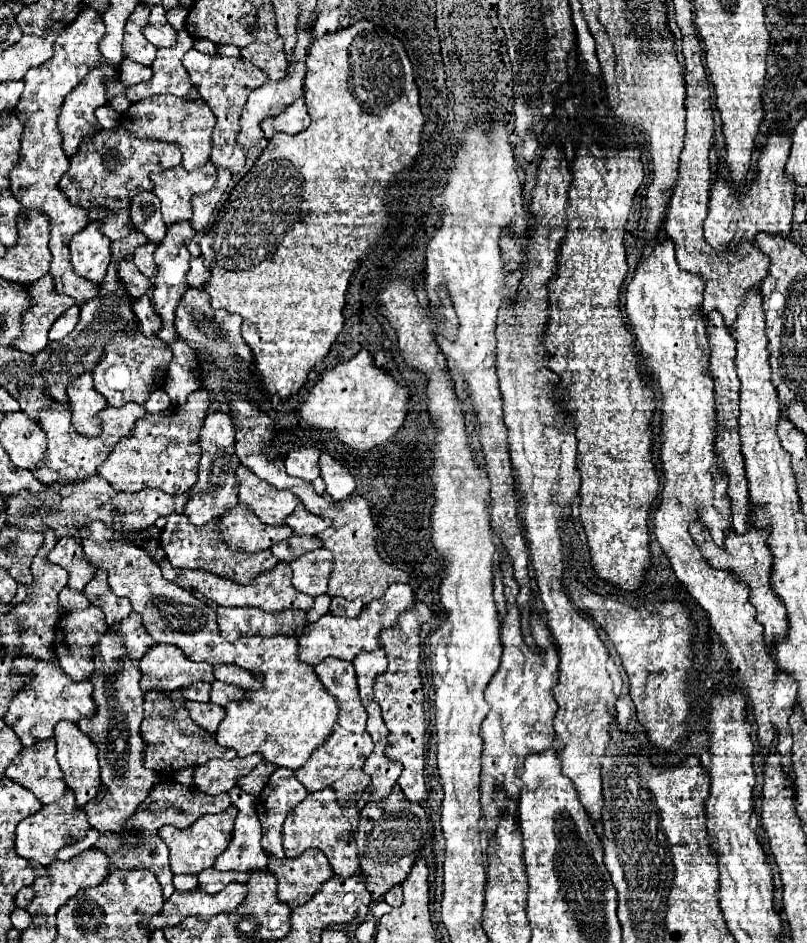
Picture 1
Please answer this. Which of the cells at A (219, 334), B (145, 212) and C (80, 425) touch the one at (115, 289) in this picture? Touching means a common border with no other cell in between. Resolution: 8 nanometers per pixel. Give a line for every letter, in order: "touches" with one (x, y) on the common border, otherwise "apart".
A: apart
B: touches (142, 233)
C: touches (71, 381)

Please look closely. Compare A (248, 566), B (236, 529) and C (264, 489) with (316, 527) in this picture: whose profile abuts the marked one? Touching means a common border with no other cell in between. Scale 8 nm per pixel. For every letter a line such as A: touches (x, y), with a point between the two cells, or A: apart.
A: apart
B: touches (290, 527)
C: touches (292, 514)

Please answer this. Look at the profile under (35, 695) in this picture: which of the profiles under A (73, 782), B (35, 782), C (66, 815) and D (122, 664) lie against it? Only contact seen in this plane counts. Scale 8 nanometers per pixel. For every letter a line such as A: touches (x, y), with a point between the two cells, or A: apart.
A: touches (62, 720)
B: touches (38, 742)
C: apart
D: touches (92, 699)

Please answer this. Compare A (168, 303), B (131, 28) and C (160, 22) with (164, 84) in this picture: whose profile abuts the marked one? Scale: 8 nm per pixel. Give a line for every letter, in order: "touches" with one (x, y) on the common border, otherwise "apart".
A: apart
B: touches (155, 56)
C: touches (171, 46)

